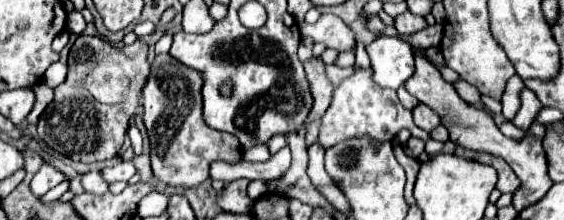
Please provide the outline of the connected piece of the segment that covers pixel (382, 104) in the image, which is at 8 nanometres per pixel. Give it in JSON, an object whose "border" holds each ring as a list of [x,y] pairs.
{"border":[[[357,70],[353,76],[341,82],[341,86],[335,88],[331,106],[327,108],[325,116],[321,118],[321,132],[319,132],[319,142],[323,148],[331,148],[333,144],[353,138],[353,136],[363,136],[369,134],[373,140],[391,140],[399,130],[409,130],[415,138],[429,140],[431,134],[417,128],[411,118],[411,110],[403,108],[397,94],[393,90],[381,88],[371,80],[371,70]]]}

